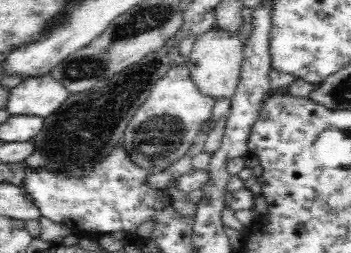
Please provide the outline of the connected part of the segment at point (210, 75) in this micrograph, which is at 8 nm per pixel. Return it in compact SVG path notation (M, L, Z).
M216 23L211 29L205 30L205 33L198 34L192 52L187 58L193 81L197 82L201 92L207 93L217 100L231 99L239 82L243 50L244 45L241 41L239 27L235 31L229 31Z

